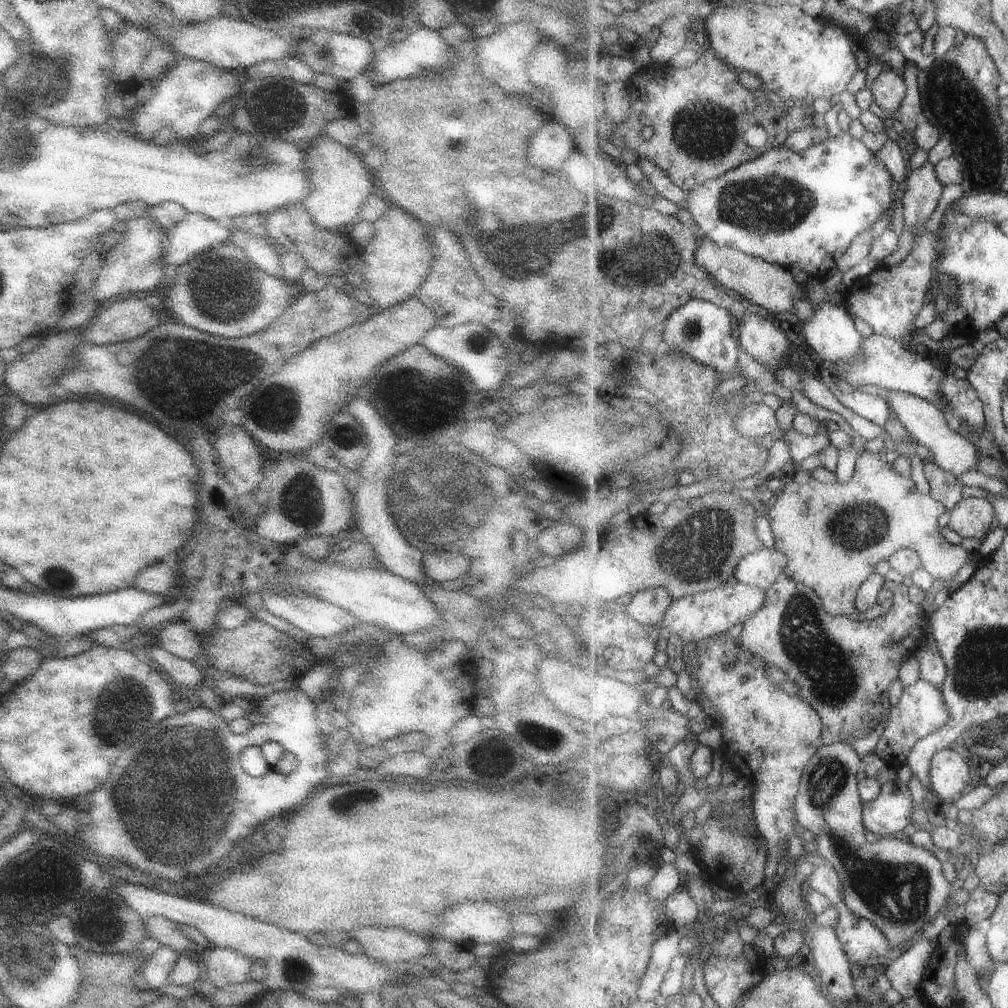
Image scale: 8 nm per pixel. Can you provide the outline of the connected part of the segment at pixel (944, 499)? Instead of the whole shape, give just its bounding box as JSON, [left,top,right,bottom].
[925,461,965,512]

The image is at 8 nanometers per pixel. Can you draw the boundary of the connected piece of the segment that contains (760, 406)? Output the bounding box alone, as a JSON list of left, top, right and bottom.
[735,403,779,438]

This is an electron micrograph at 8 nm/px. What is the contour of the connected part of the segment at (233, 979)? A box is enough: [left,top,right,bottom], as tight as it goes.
[202,948,252,989]

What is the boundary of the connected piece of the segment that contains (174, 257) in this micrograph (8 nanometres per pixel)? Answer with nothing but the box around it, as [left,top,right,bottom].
[164,213,230,266]

